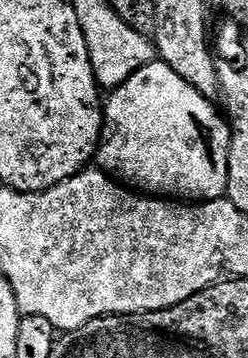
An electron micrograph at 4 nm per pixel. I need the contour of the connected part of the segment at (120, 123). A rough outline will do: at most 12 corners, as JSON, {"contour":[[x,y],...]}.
{"contour":[[156,58],[106,97],[97,164],[176,202],[227,194],[231,126]]}

